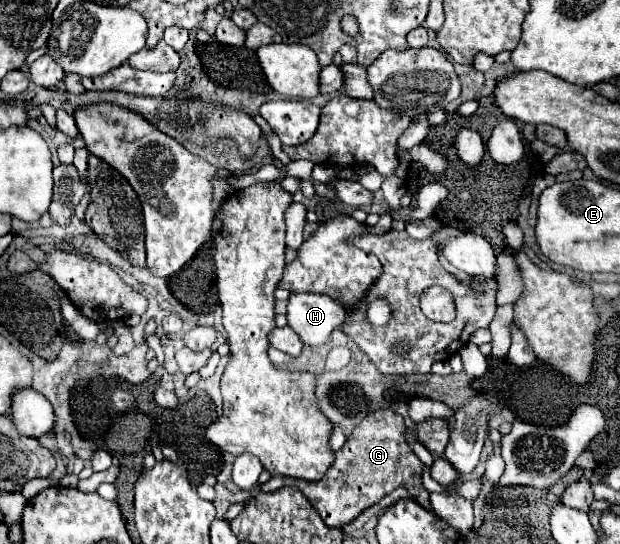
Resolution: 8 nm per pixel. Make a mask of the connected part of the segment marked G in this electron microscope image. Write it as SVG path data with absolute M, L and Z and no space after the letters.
M380 408L376 412L370 412L352 430L352 436L348 436L342 450L334 452L334 462L322 480L308 482L308 480L296 480L288 476L272 476L266 484L262 484L262 492L274 492L282 486L296 486L316 508L324 524L332 528L342 528L350 524L360 512L374 506L386 494L390 494L394 488L400 486L408 488L408 492L420 506L432 510L428 502L428 490L422 486L424 464L406 444L404 432L406 432L404 418L394 410Z

